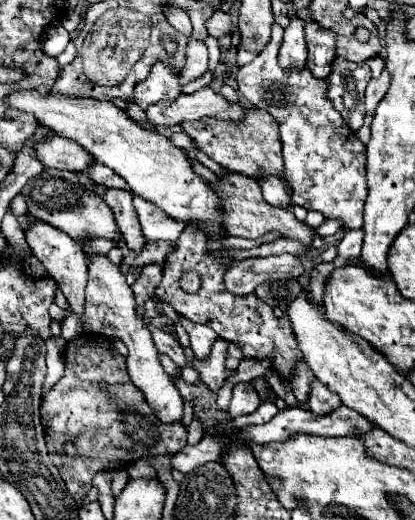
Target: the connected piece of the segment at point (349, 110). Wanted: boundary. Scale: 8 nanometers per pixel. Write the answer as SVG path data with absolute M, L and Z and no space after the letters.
M336 57L332 61L332 71L328 75L326 97L332 101L332 107L344 117L350 129L358 131L364 123L364 91L372 79L370 69L362 69L356 63Z

